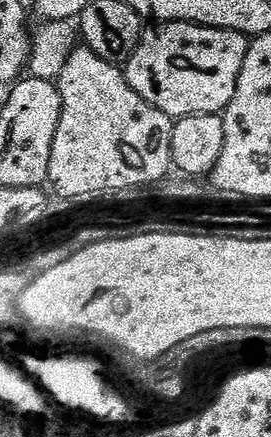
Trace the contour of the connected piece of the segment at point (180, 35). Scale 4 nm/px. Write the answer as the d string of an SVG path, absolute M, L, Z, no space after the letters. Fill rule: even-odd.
M185 20L158 22L155 28L147 27L143 31L136 50L124 65L126 80L156 110L165 116L177 118L192 114L219 115L226 111L228 102L236 94L236 81L240 79L240 70L244 66L244 54L248 54L250 40L243 32L224 30L223 28L205 28L199 24L187 24Z

